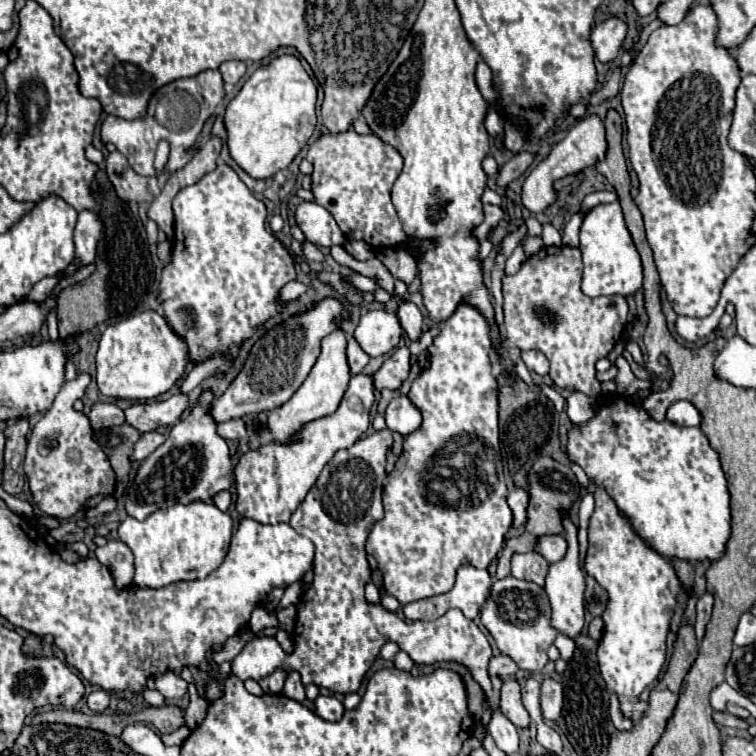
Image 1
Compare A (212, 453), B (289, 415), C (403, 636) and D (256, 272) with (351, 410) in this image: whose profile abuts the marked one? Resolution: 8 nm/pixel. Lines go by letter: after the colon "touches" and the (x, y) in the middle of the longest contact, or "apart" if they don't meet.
A: touches (234, 475)
B: touches (315, 419)
C: touches (320, 473)
D: apart

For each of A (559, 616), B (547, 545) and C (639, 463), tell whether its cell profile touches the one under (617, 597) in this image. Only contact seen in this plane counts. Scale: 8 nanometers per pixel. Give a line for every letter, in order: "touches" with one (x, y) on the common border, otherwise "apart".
A: touches (582, 568)
B: apart
C: touches (631, 523)

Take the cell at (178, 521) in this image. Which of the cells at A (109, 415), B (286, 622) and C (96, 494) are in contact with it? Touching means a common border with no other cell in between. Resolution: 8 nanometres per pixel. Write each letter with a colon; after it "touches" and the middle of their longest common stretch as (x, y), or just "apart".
A: apart
B: apart
C: apart

